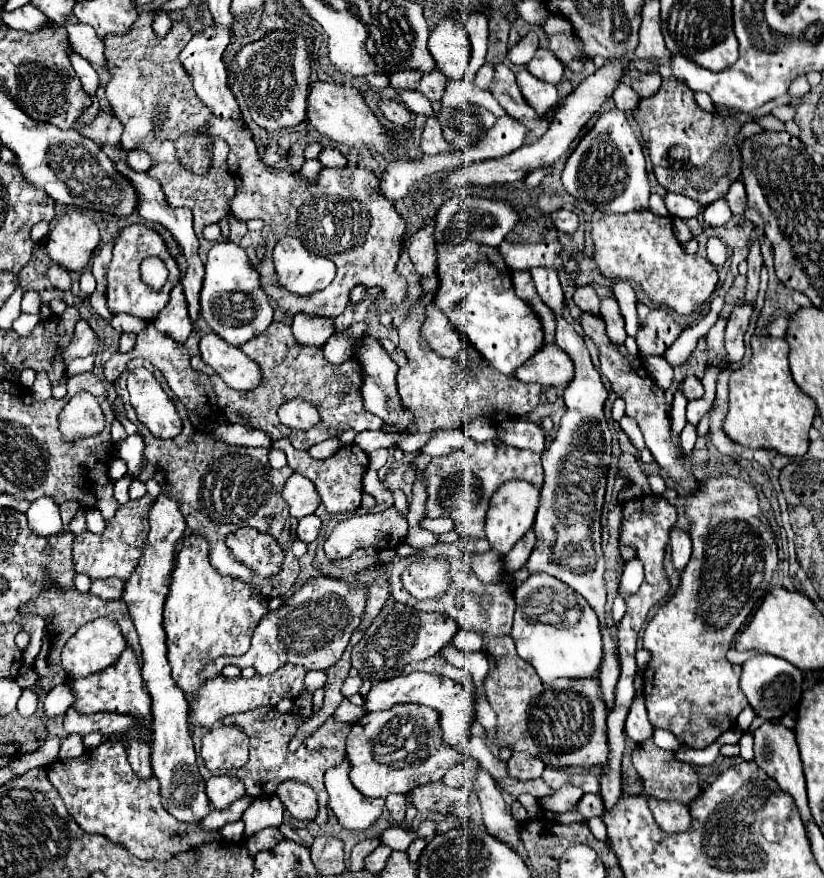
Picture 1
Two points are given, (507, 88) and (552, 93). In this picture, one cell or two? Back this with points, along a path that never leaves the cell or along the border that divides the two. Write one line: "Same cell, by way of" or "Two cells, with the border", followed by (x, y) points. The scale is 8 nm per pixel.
Two cells, with the border (516, 73), (517, 84), (527, 104), (539, 116), (546, 118)

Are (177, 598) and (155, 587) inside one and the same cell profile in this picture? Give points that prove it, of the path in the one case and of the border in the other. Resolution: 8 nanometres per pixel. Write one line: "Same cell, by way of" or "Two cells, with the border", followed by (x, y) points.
Two cells, with the border (182, 540), (175, 554), (174, 570), (170, 577), (169, 591), (163, 610), (163, 628), (164, 635), (166, 635), (167, 652)

